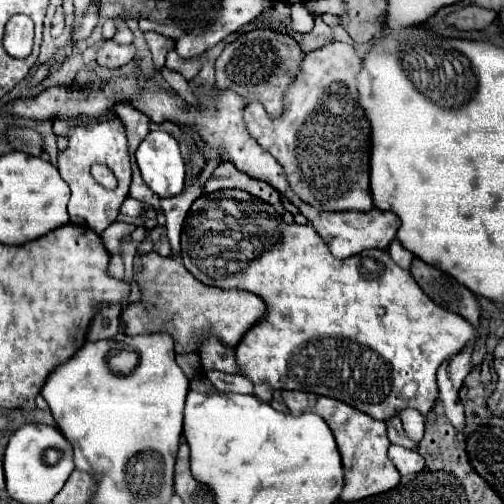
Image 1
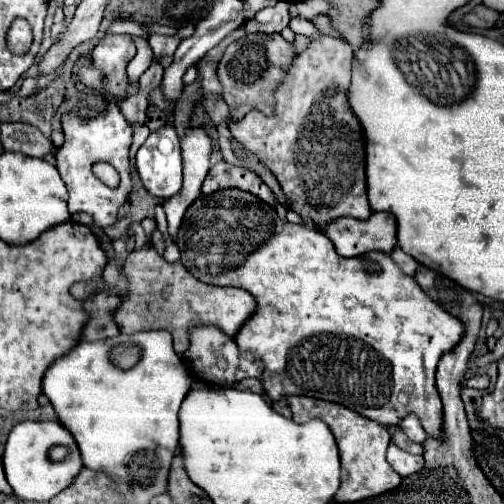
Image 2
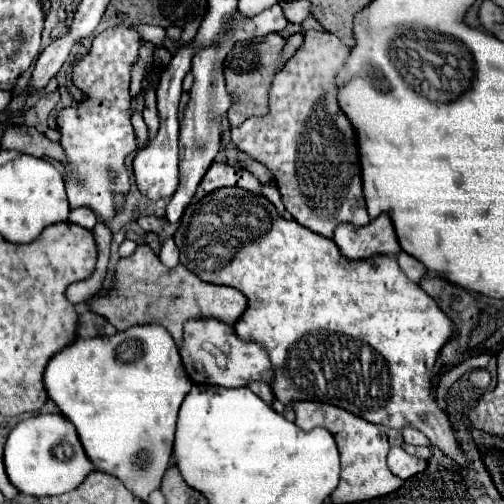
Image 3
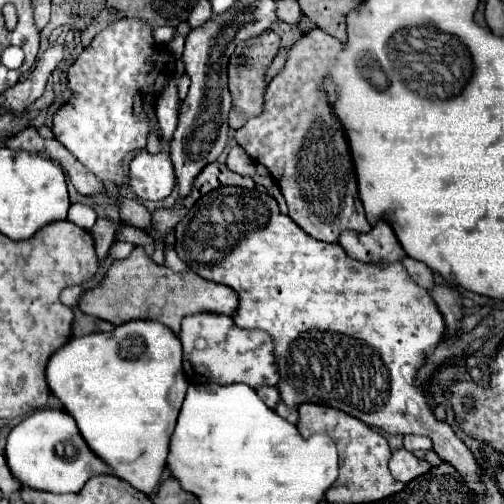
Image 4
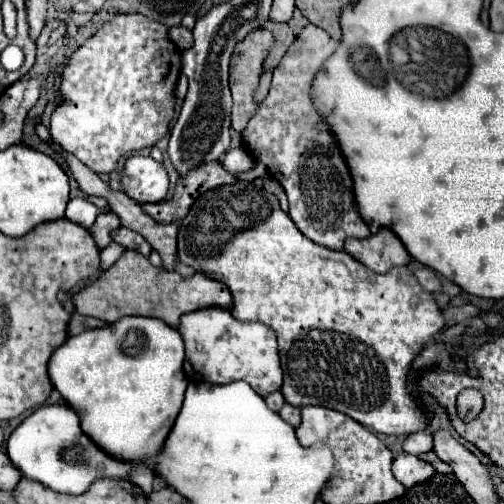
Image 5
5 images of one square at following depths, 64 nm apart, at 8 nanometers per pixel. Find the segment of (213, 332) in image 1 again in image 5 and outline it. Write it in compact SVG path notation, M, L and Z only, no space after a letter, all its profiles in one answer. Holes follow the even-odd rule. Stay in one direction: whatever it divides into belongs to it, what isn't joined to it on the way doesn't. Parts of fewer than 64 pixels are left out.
M124 252L102 276L84 286L80 292L72 296L76 312L82 316L92 316L104 322L116 322L122 316L152 316L162 318L168 326L178 326L182 314L192 310L200 310L206 306L224 306L230 308L232 296L222 282L216 282L204 274L194 274L192 278L182 278L178 272L168 272L164 268L156 268L148 262L148 258L138 252Z

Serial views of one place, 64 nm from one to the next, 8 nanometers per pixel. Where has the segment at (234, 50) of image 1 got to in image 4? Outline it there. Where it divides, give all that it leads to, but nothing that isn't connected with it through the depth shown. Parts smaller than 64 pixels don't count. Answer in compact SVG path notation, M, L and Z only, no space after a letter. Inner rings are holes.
M272 30L262 32L260 36L254 36L250 40L244 40L244 44L236 46L236 52L230 58L228 64L228 76L230 76L230 94L234 108L230 110L230 128L238 130L250 120L252 116L258 116L258 112L264 108L264 74L266 68L272 64L276 52L280 48L280 36Z

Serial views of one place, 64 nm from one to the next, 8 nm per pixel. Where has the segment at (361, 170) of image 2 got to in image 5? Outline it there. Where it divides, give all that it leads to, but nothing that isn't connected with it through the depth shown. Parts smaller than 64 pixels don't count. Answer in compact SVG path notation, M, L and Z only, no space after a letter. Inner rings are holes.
M306 24L302 28L302 32L296 36L294 44L288 48L288 52L284 54L282 62L274 68L272 74L272 86L270 86L270 94L266 96L266 100L258 106L256 114L252 116L252 120L248 122L246 130L242 132L242 140L246 142L248 150L252 152L252 156L266 164L270 174L276 174L276 180L282 184L282 188L286 190L286 196L290 200L290 218L294 220L296 228L310 238L312 242L326 246L330 250L342 250L344 242L348 238L368 238L370 230L368 226L362 222L356 204L354 204L354 194L352 194L352 176L348 172L346 160L340 154L340 148L336 146L334 136L328 130L328 124L318 116L318 112L312 108L312 98L310 98L310 84L314 80L316 70L322 68L324 60L336 50L336 40L332 40L322 28L314 26L314 24Z

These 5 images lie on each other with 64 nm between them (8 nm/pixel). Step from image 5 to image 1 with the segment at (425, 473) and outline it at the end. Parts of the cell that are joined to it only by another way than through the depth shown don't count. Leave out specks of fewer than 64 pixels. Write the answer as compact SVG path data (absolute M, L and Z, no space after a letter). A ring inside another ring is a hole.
M390 446L388 456L402 476L416 474L424 468L424 458L418 452L412 452L412 450L402 448L402 446Z

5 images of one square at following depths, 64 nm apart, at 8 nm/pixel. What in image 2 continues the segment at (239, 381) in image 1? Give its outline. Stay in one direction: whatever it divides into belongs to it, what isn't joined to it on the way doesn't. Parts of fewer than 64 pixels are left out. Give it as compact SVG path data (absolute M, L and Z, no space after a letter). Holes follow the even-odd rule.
M256 378L242 380L240 384L236 384L236 388L240 388L240 390L250 390L250 392L256 392L256 394L260 394L260 396L266 396L266 394L264 394L264 388L262 388L262 384L260 384L260 380L256 380Z

